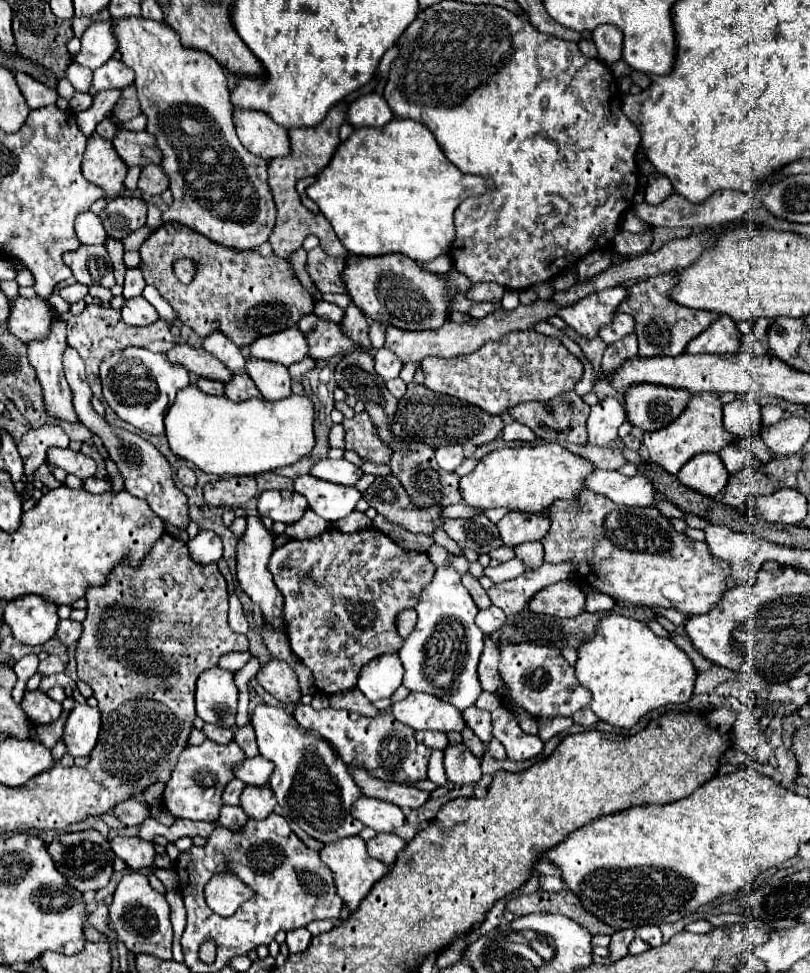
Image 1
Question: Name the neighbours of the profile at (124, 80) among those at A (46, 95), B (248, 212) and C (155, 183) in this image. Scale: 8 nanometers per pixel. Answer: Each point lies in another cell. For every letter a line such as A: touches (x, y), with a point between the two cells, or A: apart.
A: apart
B: touches (130, 68)
C: apart

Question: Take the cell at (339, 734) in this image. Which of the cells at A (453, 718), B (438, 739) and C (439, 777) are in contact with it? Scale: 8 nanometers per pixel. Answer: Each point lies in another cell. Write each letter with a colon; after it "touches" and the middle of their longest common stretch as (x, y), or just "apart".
A: touches (401, 721)
B: touches (420, 742)
C: touches (428, 763)

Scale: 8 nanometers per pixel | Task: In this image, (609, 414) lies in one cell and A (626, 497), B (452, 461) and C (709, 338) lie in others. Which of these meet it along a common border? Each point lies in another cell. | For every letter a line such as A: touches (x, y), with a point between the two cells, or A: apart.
A: apart
B: apart
C: apart

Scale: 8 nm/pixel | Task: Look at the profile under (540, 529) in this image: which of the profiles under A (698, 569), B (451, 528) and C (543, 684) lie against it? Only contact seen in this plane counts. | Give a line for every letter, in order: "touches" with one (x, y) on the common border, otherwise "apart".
A: touches (548, 529)
B: touches (499, 534)
C: apart

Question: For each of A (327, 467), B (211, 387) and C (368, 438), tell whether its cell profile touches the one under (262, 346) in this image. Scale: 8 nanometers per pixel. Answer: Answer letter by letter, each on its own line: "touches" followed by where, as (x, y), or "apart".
A: apart
B: apart
C: apart

